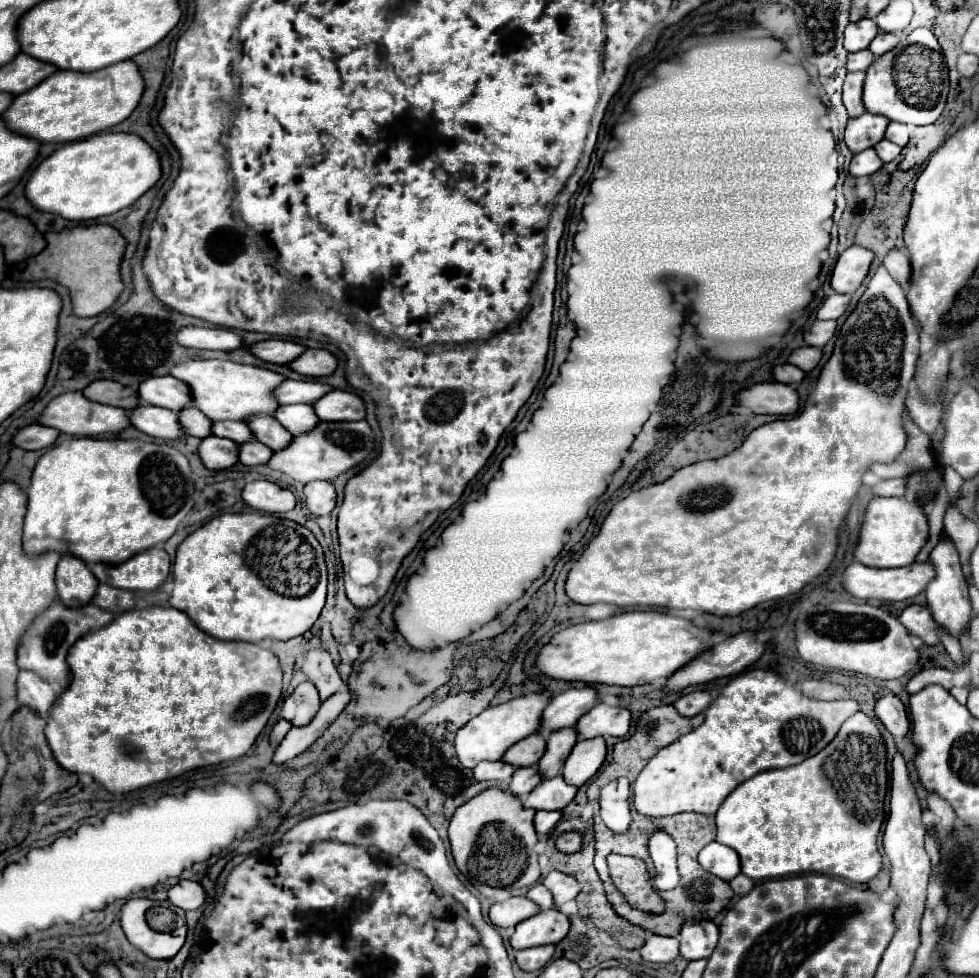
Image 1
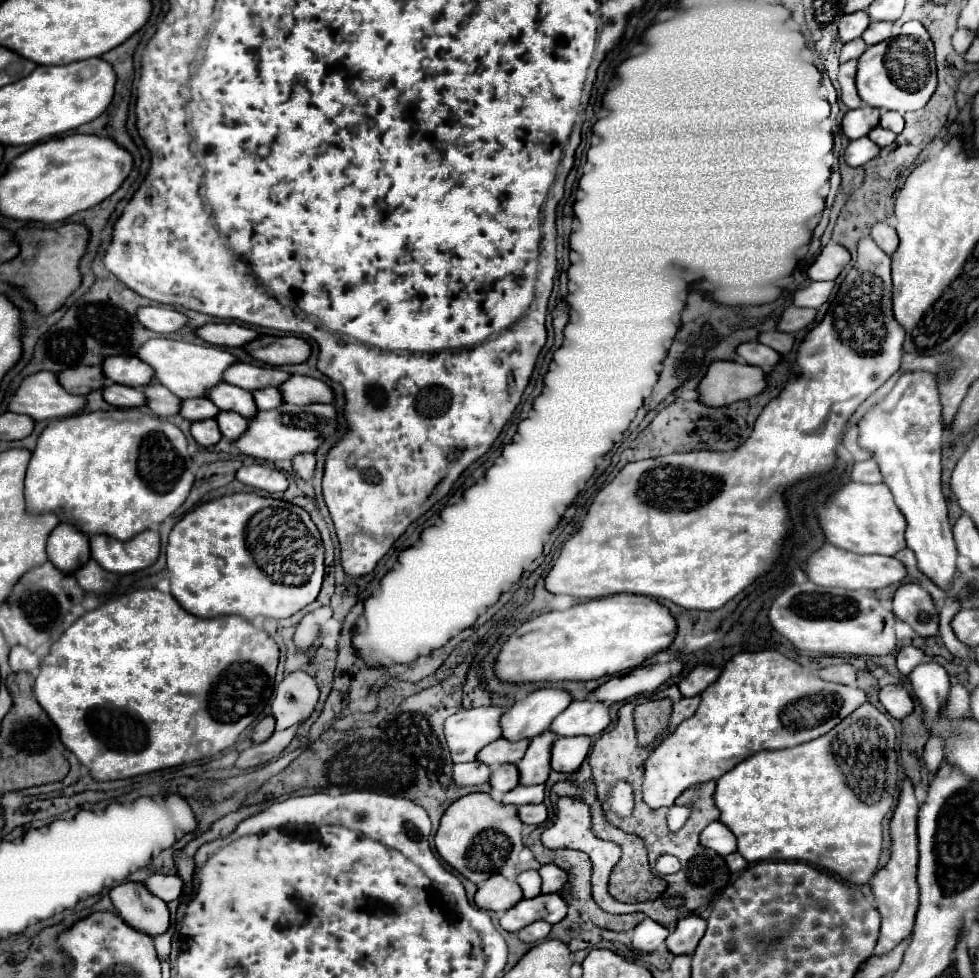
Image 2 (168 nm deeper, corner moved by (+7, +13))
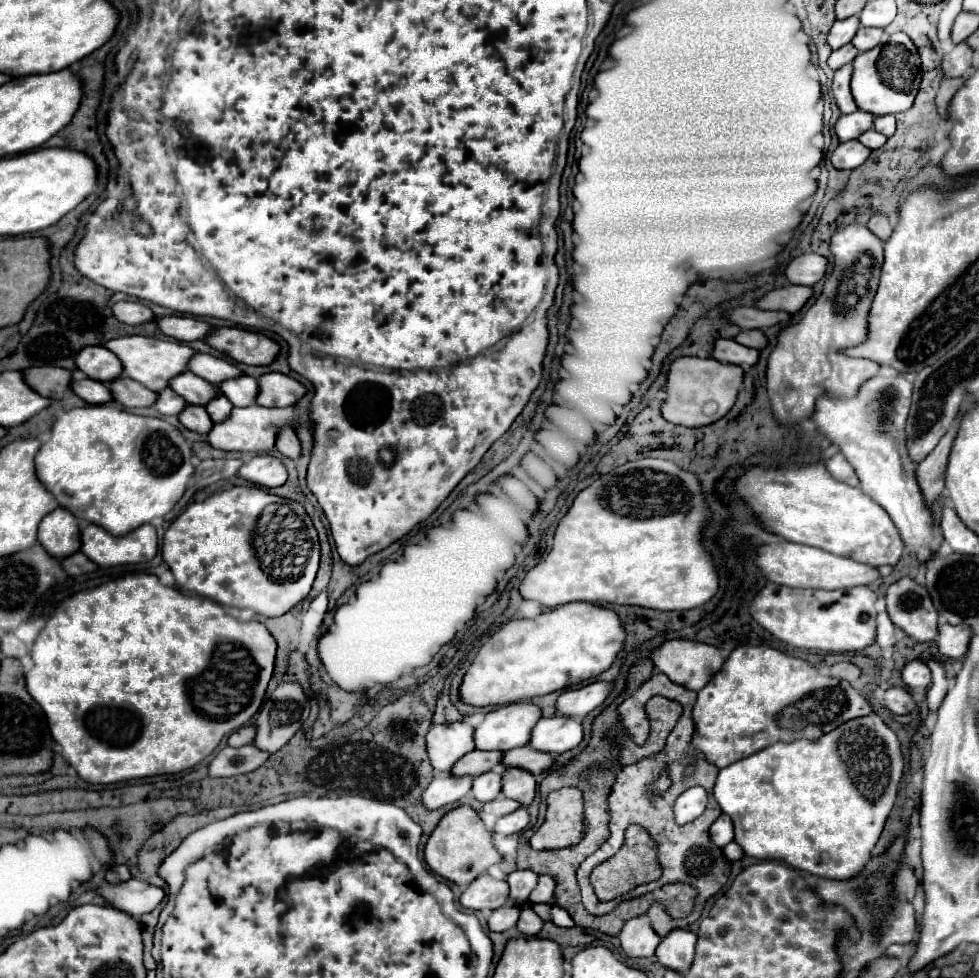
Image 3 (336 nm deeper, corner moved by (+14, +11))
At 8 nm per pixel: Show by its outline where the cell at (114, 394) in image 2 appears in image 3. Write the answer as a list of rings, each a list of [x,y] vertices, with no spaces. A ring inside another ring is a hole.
[[[74,378],[72,392],[82,400],[86,400],[88,404],[106,404],[112,400],[108,386],[92,378]]]

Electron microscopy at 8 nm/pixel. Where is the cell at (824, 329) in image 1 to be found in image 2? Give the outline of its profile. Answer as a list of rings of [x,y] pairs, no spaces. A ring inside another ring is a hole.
[[[789,306],[781,320],[779,320],[779,330],[781,332],[799,332],[803,328],[807,328],[813,320],[815,320],[815,314],[817,310],[811,310],[811,308],[797,308],[797,306]]]

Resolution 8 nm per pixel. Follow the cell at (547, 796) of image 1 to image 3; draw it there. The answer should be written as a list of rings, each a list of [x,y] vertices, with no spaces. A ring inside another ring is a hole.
[[[498,796],[496,800],[484,804],[484,810],[486,810],[486,812],[492,812],[494,816],[506,816],[506,814],[518,810],[518,808],[520,808],[520,806],[516,806],[516,802],[508,800],[508,798],[504,798],[504,796]]]

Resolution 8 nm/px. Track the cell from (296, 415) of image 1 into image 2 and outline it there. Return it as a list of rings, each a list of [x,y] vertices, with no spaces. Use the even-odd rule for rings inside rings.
[[[263,388],[263,390],[255,392],[253,396],[255,396],[255,404],[259,410],[273,410],[285,402],[283,392],[279,388]]]

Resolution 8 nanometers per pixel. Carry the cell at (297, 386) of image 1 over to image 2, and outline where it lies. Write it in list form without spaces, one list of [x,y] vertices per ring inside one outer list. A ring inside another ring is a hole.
[[[239,362],[239,364],[231,366],[227,370],[227,376],[223,376],[223,378],[229,384],[235,384],[249,392],[255,392],[255,390],[269,388],[269,386],[279,388],[279,384],[285,384],[291,378],[291,374],[287,374],[275,366],[255,366],[255,364]]]

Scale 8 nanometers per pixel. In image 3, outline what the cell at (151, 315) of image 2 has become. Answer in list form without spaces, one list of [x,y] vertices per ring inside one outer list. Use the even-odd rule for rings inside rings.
[[[116,302],[112,306],[112,314],[126,324],[142,324],[152,320],[152,310],[140,302]]]

